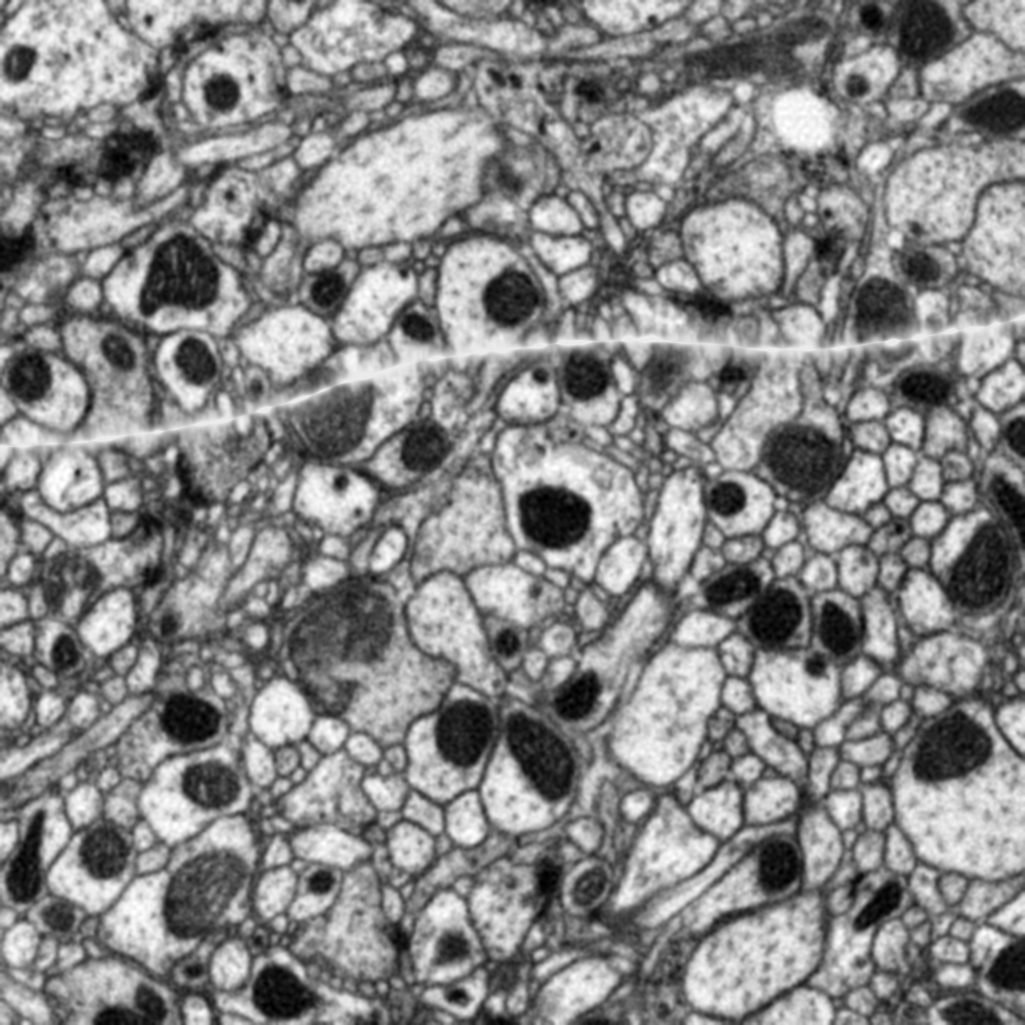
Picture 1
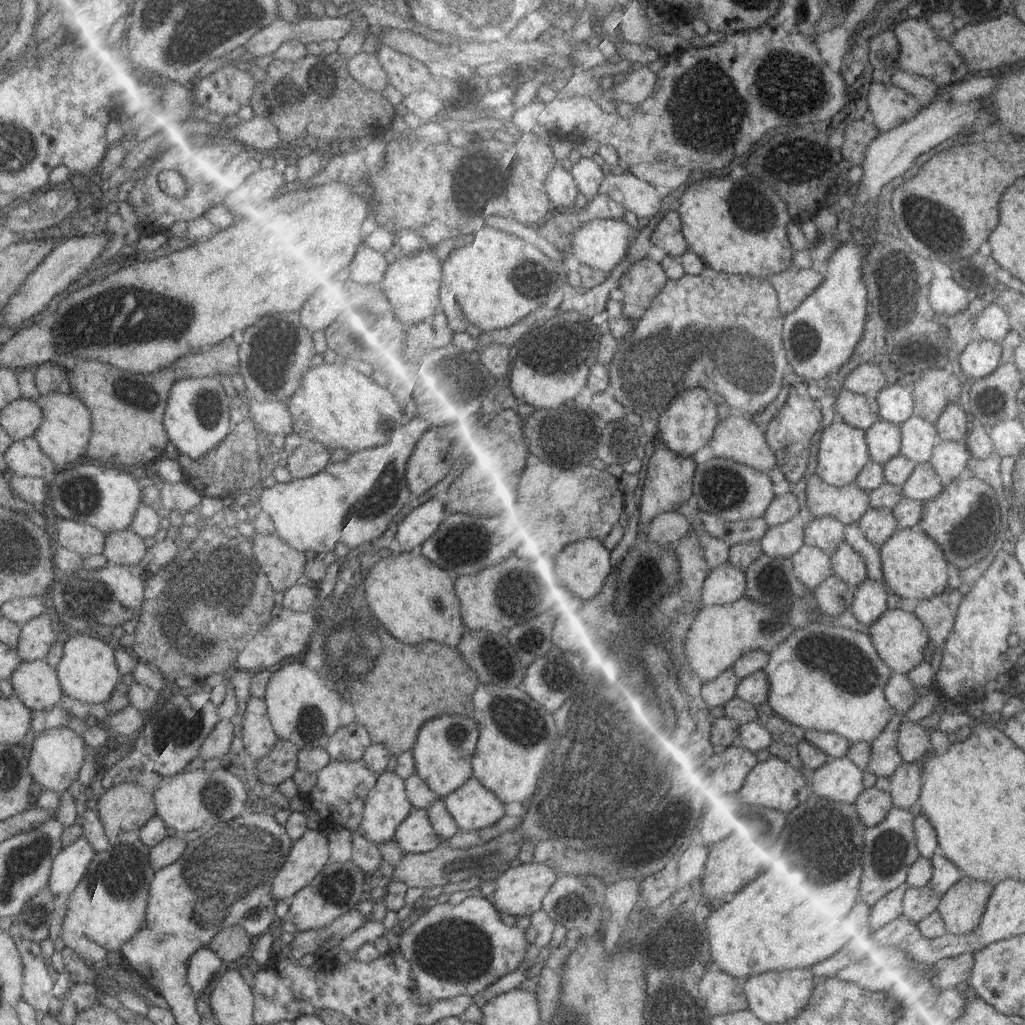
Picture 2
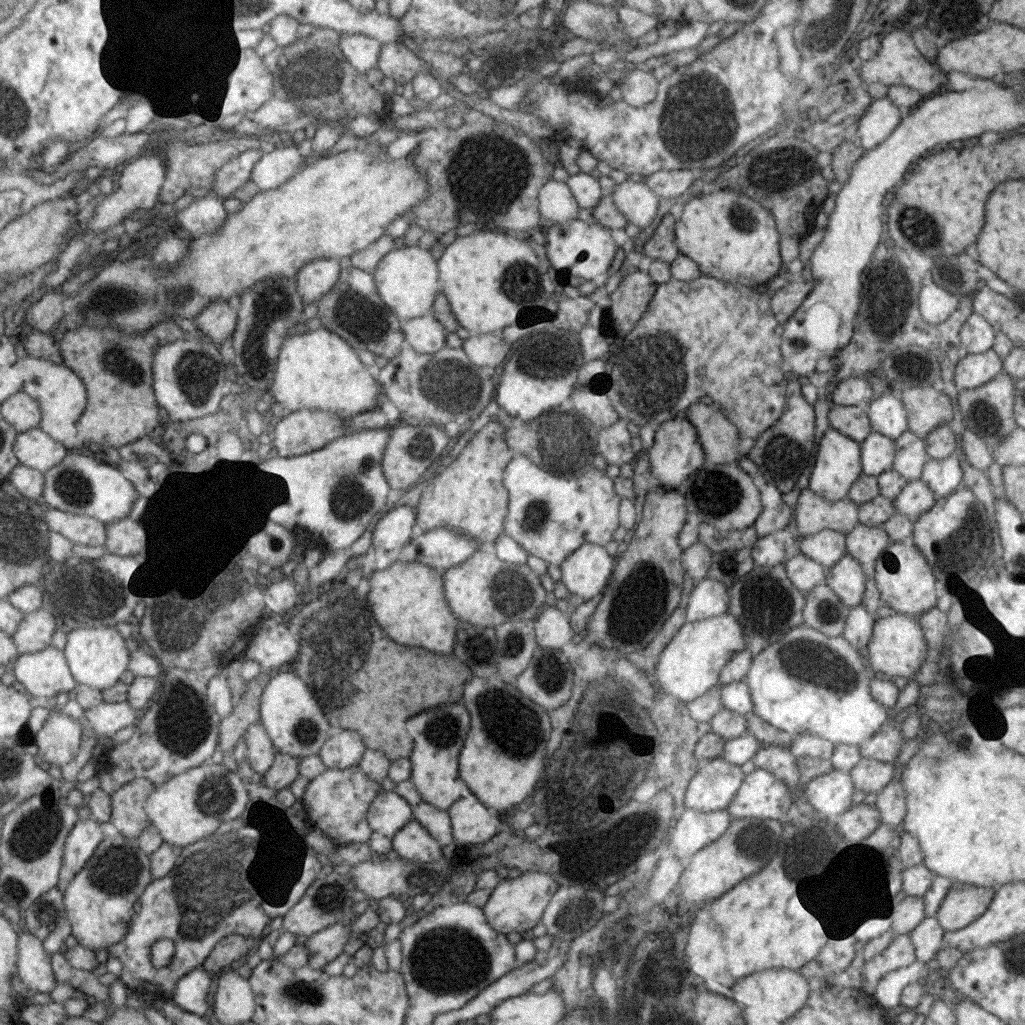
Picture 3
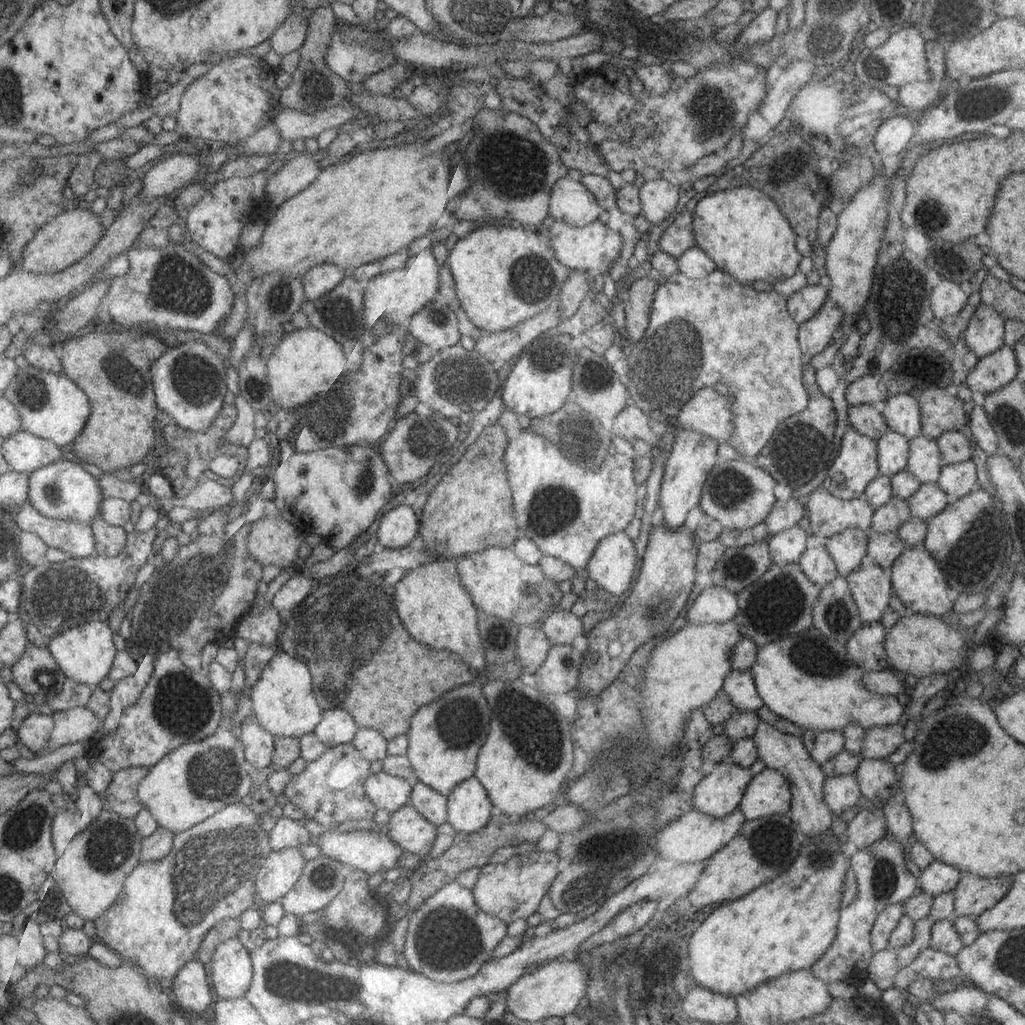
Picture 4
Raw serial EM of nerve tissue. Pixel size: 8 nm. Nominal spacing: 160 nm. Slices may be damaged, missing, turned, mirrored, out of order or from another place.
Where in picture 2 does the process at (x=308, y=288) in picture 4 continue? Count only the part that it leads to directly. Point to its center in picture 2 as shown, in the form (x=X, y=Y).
(x=324, y=308)

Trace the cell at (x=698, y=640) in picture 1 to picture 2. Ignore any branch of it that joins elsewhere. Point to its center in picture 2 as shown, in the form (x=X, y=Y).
(x=727, y=584)

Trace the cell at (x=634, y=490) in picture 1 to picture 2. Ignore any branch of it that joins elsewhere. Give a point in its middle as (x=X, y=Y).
(x=562, y=506)

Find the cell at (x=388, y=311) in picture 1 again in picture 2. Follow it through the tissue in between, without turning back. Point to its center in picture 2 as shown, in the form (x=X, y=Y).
(x=412, y=283)

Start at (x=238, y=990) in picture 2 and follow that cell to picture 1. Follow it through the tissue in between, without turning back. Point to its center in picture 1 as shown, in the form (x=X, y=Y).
(x=231, y=966)

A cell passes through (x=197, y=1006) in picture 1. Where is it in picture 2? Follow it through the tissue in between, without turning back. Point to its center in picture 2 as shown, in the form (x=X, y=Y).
(x=203, y=966)

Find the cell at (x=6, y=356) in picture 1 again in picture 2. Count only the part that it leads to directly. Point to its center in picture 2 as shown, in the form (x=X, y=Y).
(x=2, y=389)

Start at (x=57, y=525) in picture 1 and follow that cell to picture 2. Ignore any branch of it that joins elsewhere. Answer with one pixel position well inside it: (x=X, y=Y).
(x=82, y=538)

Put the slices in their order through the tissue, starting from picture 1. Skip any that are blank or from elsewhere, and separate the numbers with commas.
1, 4, 3, 2

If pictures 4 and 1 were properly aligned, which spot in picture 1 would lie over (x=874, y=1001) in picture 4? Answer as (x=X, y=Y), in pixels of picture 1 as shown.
(x=876, y=1011)

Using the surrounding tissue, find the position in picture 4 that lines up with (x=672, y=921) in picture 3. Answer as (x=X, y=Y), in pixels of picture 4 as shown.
(x=685, y=916)

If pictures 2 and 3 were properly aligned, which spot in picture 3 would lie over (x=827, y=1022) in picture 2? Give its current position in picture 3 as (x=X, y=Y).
(x=811, y=1019)

